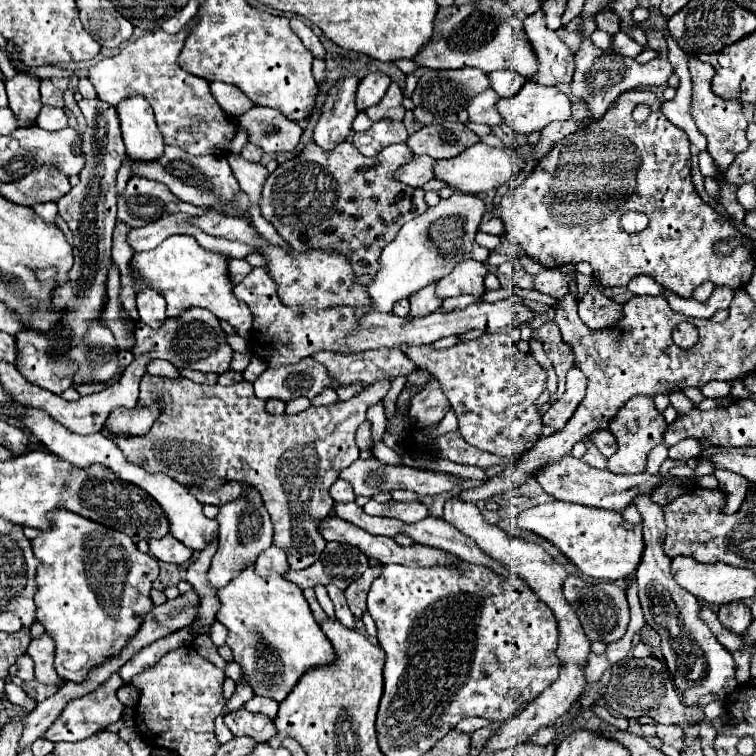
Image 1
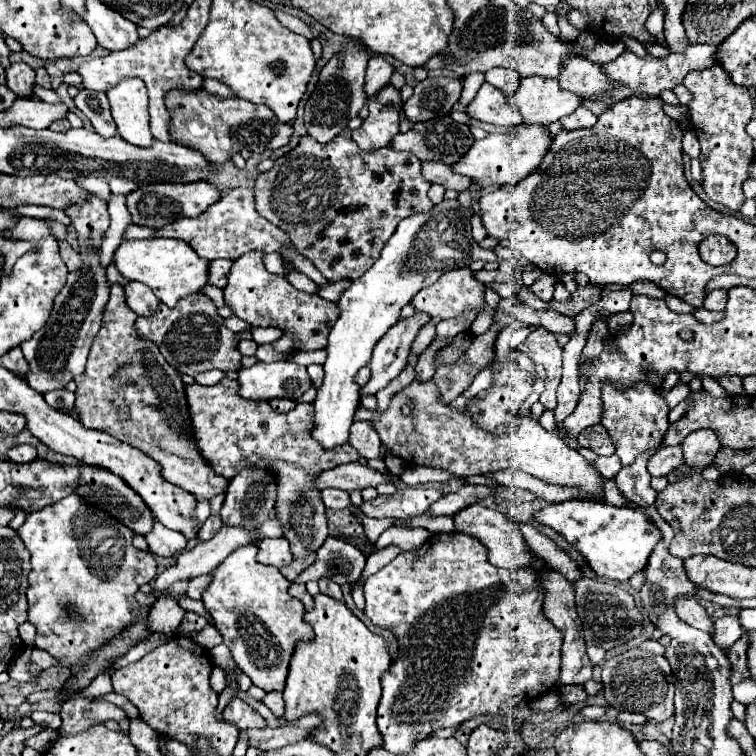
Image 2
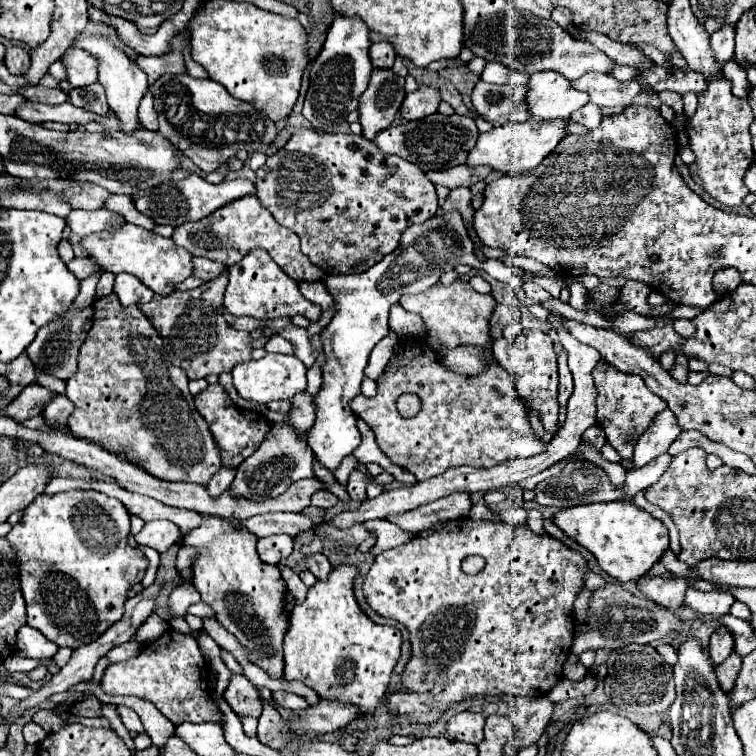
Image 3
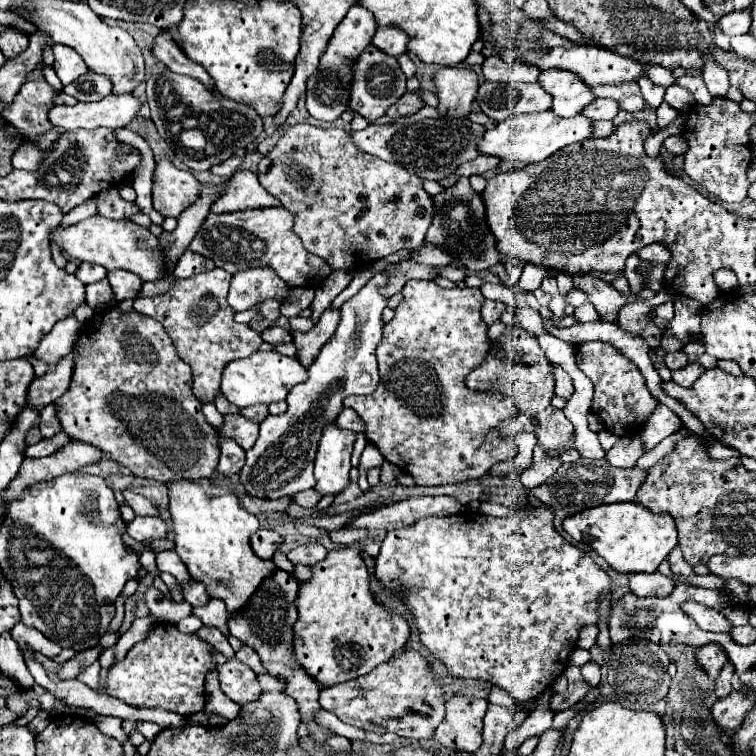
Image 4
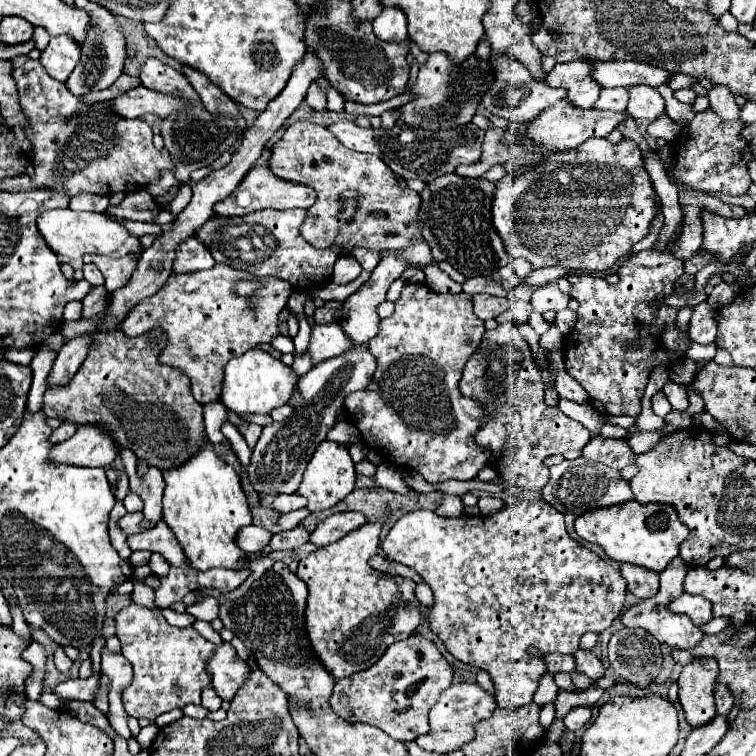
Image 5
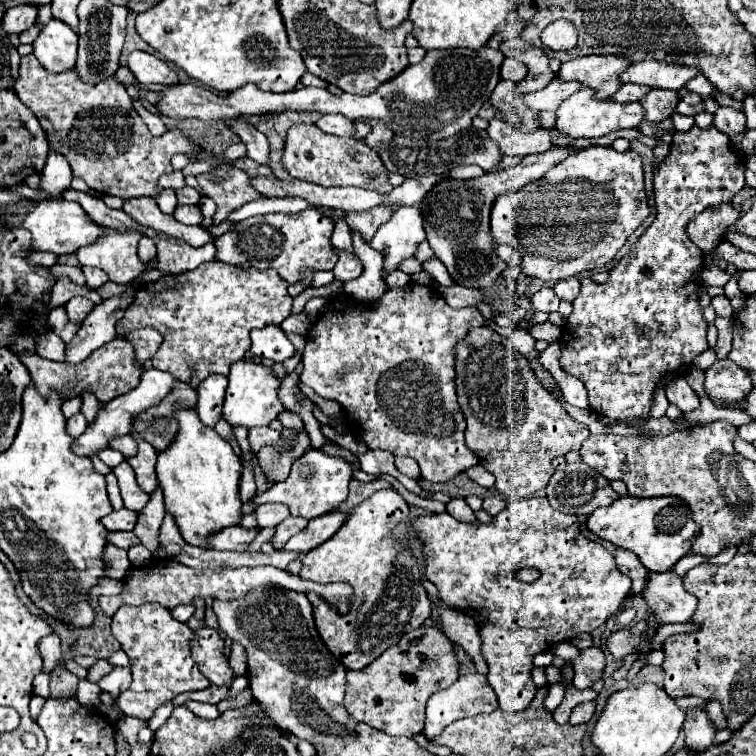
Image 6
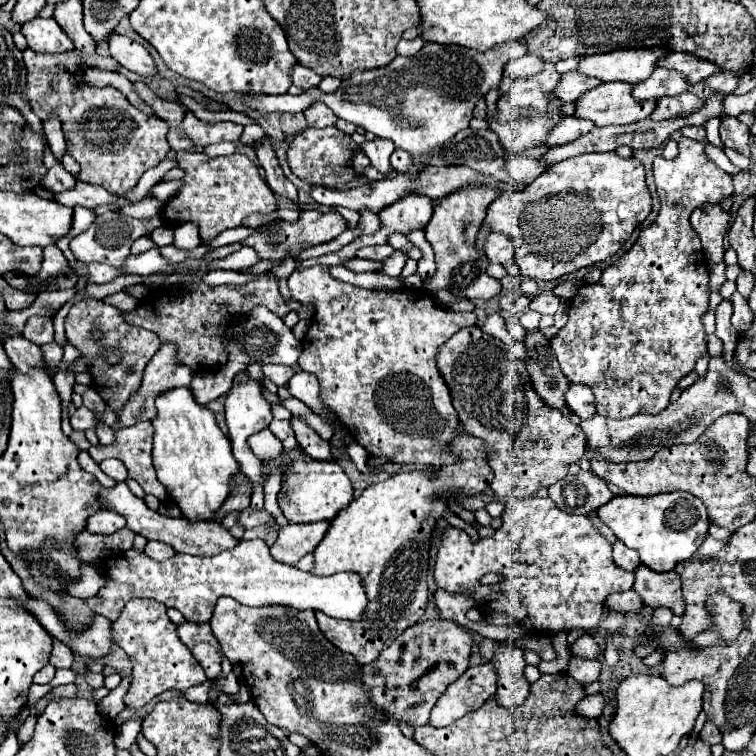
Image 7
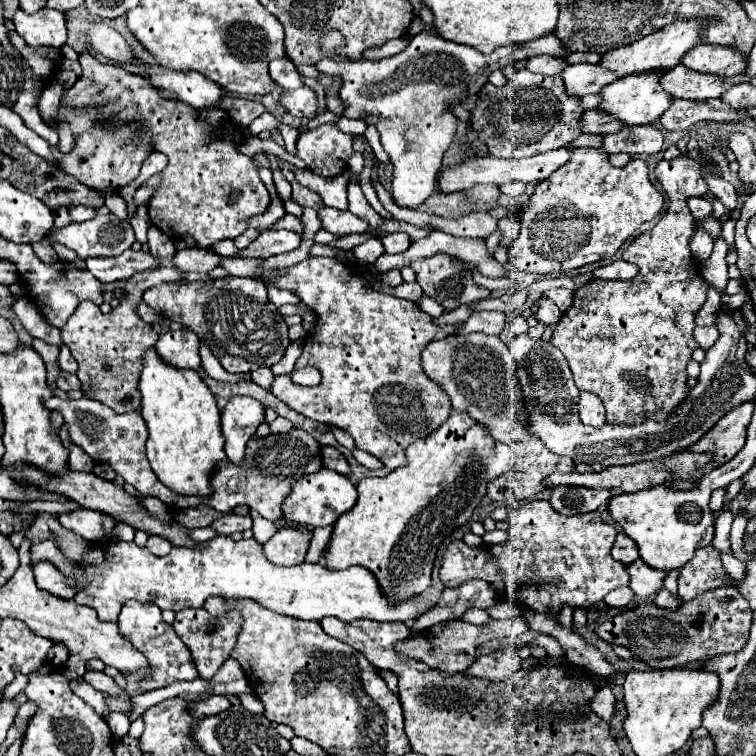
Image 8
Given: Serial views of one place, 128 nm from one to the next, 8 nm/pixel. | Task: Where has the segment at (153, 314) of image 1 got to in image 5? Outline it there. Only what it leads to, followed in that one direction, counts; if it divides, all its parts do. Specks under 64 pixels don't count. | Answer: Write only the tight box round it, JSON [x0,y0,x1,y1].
[84,254,136,292]

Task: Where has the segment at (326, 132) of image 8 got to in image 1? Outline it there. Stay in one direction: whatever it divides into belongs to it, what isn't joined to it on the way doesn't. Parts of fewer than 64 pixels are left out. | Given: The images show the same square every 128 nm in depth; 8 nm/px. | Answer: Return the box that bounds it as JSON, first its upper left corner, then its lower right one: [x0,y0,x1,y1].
[260,140,428,276]

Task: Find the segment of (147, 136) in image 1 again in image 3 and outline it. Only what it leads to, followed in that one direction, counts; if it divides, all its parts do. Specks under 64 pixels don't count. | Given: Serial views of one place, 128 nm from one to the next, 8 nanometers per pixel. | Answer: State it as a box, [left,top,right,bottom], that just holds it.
[72,32,148,132]

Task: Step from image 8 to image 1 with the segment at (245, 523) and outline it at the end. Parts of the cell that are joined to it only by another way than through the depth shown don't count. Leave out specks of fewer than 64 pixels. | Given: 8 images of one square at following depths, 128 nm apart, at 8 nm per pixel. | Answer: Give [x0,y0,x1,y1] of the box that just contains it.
[330,480,354,504]

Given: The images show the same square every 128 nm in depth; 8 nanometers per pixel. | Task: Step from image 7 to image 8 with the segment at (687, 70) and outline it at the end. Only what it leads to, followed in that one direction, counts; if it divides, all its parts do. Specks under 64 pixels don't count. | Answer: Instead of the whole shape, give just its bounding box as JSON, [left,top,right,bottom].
[682,44,748,76]

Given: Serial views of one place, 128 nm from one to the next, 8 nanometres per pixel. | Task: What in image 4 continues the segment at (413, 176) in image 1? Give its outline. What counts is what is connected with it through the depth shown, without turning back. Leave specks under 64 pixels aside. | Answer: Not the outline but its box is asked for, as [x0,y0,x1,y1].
[440,156,500,188]

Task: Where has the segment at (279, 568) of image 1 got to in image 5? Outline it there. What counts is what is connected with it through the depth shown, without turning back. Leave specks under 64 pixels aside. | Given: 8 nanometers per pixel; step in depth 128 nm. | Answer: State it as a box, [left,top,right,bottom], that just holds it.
[236,526,272,552]

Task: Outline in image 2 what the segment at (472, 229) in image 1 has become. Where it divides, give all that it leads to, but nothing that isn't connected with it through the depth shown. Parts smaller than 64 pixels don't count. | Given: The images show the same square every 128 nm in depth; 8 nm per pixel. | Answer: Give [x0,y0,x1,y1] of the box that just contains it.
[312,200,498,450]

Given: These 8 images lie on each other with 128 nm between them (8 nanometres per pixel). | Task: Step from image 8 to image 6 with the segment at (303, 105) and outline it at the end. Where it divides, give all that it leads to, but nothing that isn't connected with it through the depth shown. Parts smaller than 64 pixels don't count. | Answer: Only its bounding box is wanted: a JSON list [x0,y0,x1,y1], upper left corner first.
[316,114,354,136]

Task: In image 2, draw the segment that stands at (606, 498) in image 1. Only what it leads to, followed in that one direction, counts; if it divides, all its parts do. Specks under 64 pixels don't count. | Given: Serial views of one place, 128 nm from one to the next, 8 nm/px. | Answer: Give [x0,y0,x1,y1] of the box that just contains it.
[356,378,602,494]

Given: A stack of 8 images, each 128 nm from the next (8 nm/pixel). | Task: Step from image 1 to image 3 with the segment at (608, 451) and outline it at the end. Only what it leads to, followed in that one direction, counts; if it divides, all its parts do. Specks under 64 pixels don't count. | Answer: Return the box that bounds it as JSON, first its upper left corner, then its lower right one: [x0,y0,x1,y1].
[582,424,606,448]

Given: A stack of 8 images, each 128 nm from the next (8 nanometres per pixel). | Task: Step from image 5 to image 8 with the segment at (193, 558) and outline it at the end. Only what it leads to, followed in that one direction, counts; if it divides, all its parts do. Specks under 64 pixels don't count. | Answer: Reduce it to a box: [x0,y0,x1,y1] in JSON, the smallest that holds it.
[138,346,226,496]

